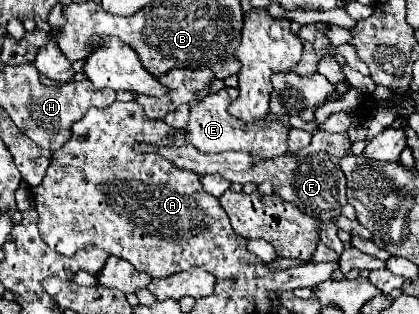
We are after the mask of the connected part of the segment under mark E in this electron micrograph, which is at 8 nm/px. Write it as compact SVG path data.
M223 87L217 93L209 93L197 107L191 109L191 119L189 119L189 141L203 153L223 153L223 151L247 151L251 155L263 157L263 159L273 159L283 153L287 153L287 133L289 129L281 121L255 121L255 123L245 123L241 119L235 119L229 115L227 107L231 101L238 97L238 88Z

